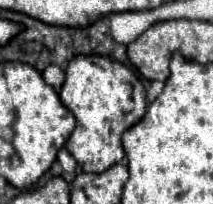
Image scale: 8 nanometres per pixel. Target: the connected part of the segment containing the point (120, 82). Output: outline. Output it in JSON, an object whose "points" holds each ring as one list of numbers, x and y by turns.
{"points":[[76,56,66,68,66,80,60,90,62,104,74,114,76,128,66,148,84,168,84,172,104,172,124,158,122,134,146,114,146,90,138,76,124,64,108,56]]}

